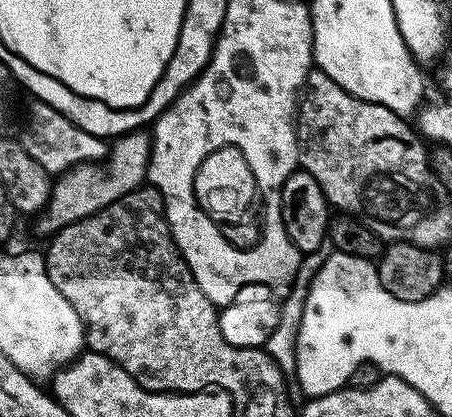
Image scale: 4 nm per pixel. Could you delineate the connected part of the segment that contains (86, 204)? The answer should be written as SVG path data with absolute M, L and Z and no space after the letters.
M145 130L127 131L109 144L108 158L93 163L78 163L70 170L61 172L53 180L50 189L50 202L44 208L38 227L47 233L53 233L68 223L75 223L116 201L129 191L143 186L147 182L150 170L151 136Z

